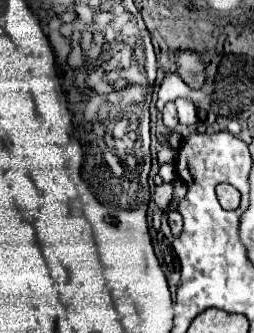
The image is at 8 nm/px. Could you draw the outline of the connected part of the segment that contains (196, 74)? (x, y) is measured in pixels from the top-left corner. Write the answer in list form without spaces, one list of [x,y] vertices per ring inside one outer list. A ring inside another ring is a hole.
[[[177,52],[177,62],[179,62],[179,76],[191,86],[191,88],[201,88],[205,74],[201,70],[201,60],[193,52]]]

